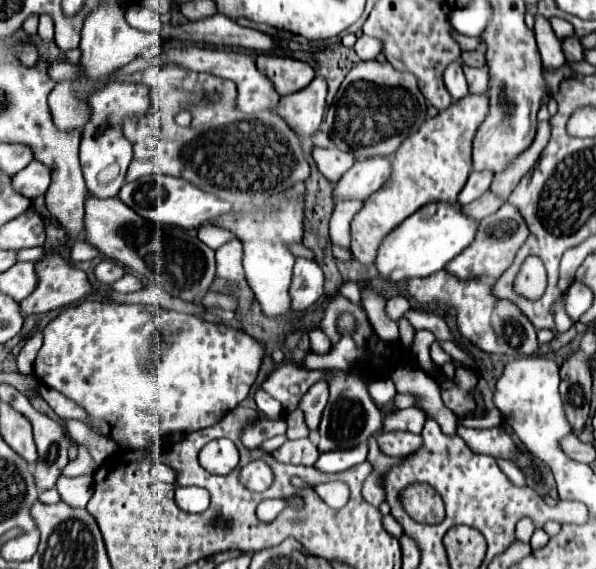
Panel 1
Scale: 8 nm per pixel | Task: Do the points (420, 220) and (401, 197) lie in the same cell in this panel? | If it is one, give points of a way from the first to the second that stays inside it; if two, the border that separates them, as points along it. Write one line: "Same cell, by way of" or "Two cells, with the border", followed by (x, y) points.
Two cells, with the border (375, 261), (382, 240), (391, 231), (394, 231), (395, 227), (399, 226), (399, 223), (413, 215), (415, 211), (431, 203), (455, 204), (457, 202)

